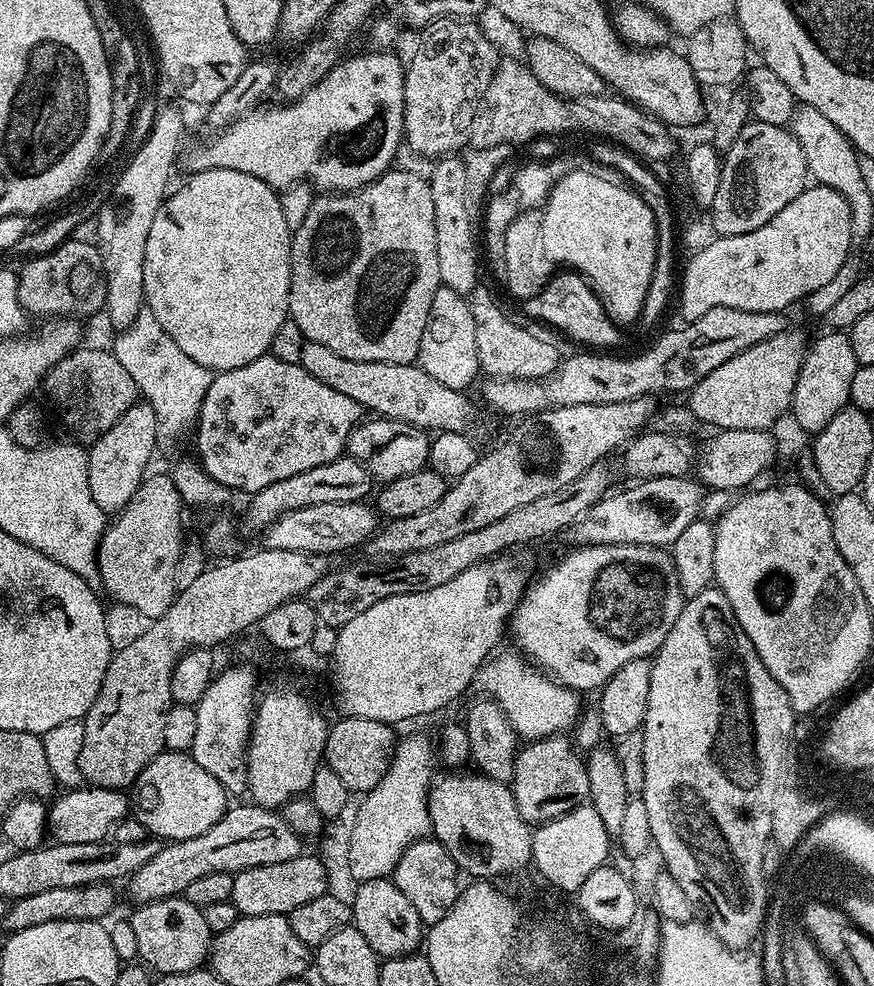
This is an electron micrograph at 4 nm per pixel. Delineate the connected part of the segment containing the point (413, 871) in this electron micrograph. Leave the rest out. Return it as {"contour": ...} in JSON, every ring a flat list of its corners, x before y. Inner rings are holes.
{"contour":[[425,838,412,843,398,860,394,879,398,890,406,894,410,906,418,910,418,918,426,926,442,922,442,918,450,914,450,906,454,906,462,887,462,873,456,867,454,858,450,858,446,846,438,843,435,838]]}

